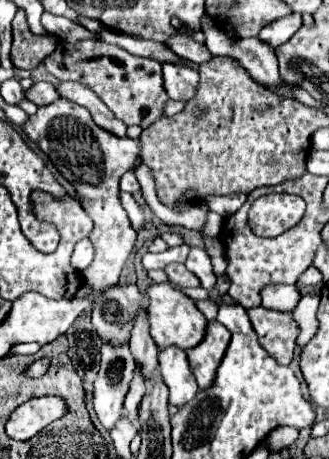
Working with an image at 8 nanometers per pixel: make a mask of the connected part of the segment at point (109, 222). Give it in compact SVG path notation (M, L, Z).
M57 99L51 105L39 107L35 115L23 125L23 131L31 141L35 141L41 151L53 161L53 165L67 177L83 199L85 213L93 219L95 227L89 235L95 257L91 267L81 271L81 277L95 289L95 293L105 291L107 287L119 281L119 273L135 247L135 229L129 223L129 217L119 201L119 179L125 171L133 169L139 159L139 139L115 137L109 131L97 127L89 111L67 99Z

